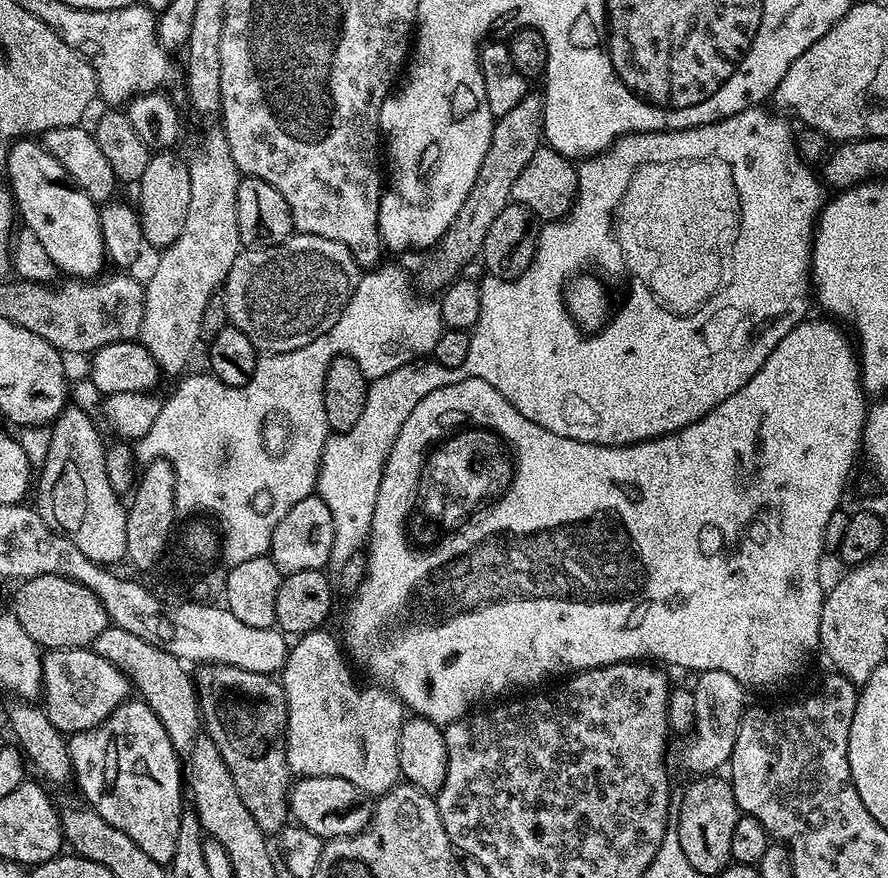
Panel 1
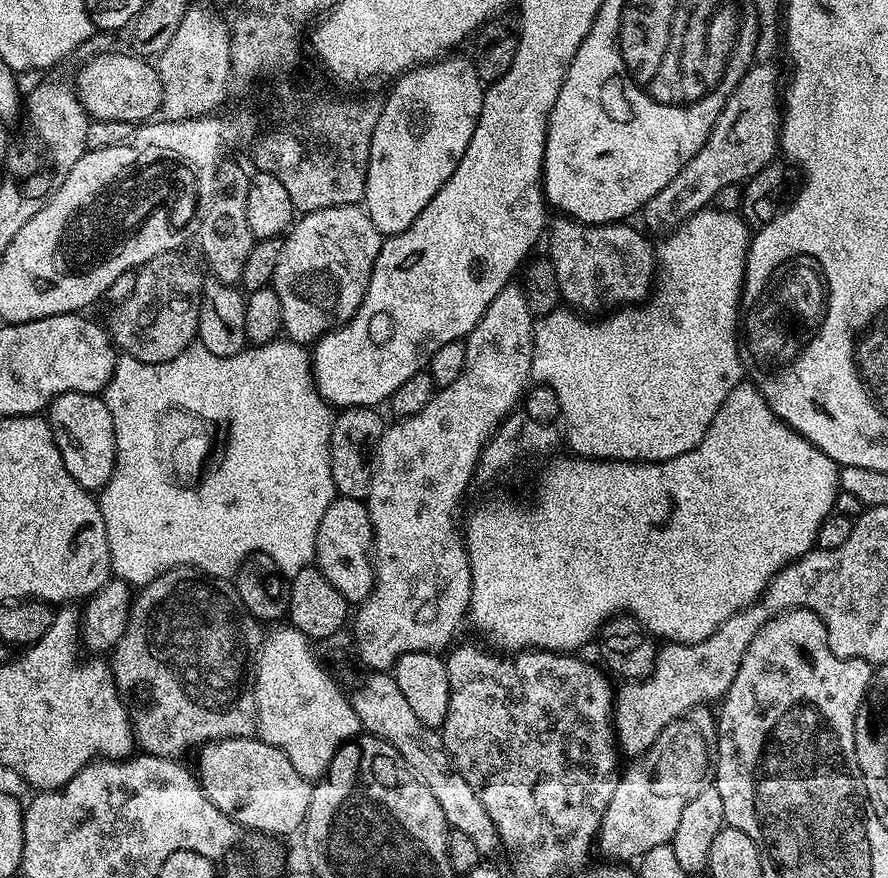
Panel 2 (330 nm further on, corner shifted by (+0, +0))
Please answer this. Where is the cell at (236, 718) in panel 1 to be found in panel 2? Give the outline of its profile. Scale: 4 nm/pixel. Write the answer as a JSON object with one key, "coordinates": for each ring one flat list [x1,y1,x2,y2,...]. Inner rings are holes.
{"coordinates":[[175,568,154,578,154,582,143,585,135,593,130,618,126,622,126,630,122,634,122,638,118,638,116,647,110,653,110,667,112,677,116,679,116,687,120,689,124,703,128,706,135,743,139,747,141,744,144,747,141,749,149,756,180,758,183,757,183,752,188,752,191,748,199,749,203,745,211,744,213,740,257,735,254,657,262,643,262,631,260,632,259,626,256,625,257,617,251,611,248,613,244,609,244,604,240,601,240,596,236,593,236,588,232,583,231,579,207,576,205,572,200,572,196,568]]}

